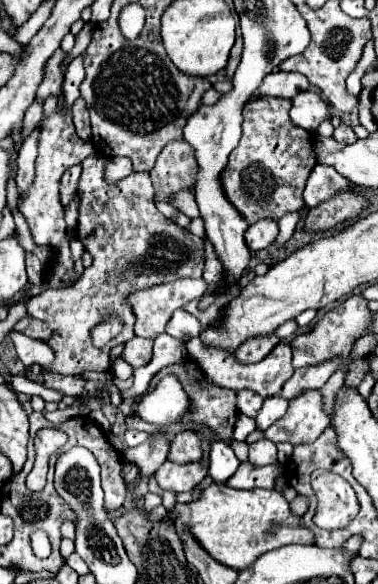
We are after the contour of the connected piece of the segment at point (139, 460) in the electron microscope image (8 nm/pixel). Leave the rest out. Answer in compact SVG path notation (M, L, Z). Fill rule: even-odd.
M155 431L149 437L151 437L149 441L123 451L123 455L129 461L133 461L135 465L141 467L139 483L135 487L129 487L139 497L143 497L147 493L147 477L161 467L161 463L167 459L167 451L169 451L169 435L165 431Z

